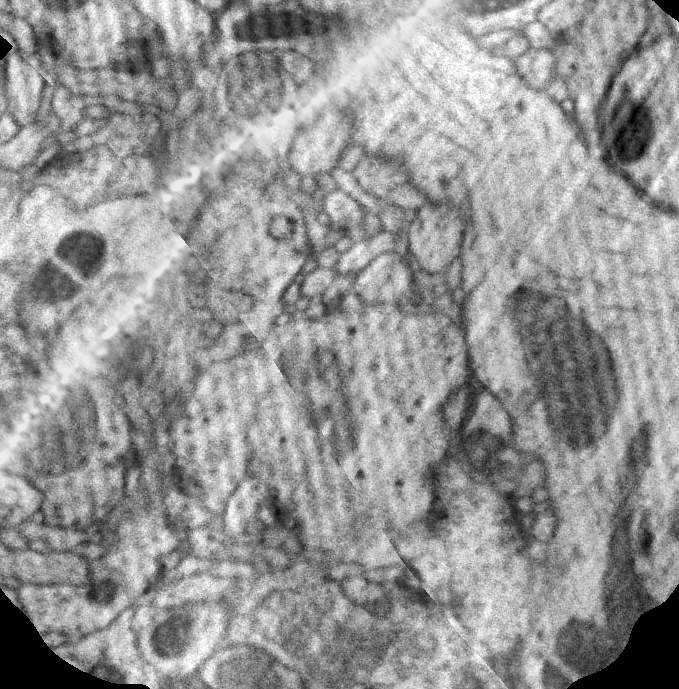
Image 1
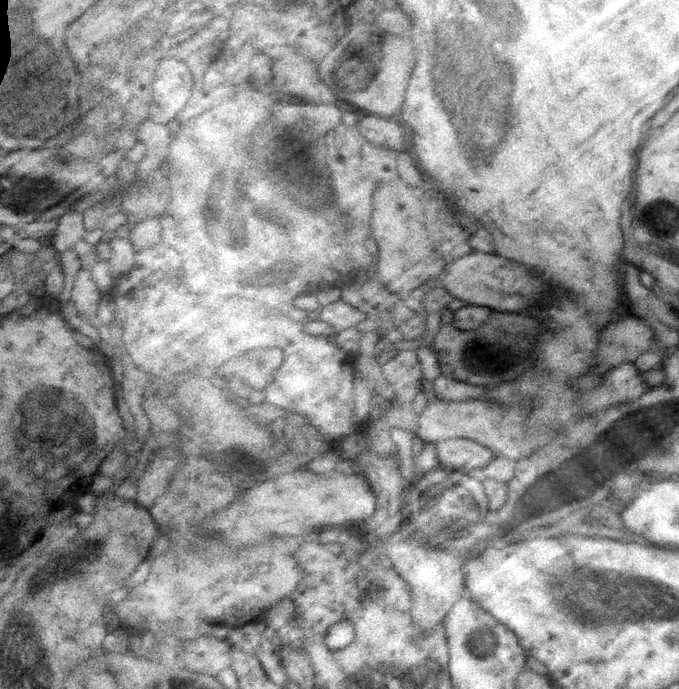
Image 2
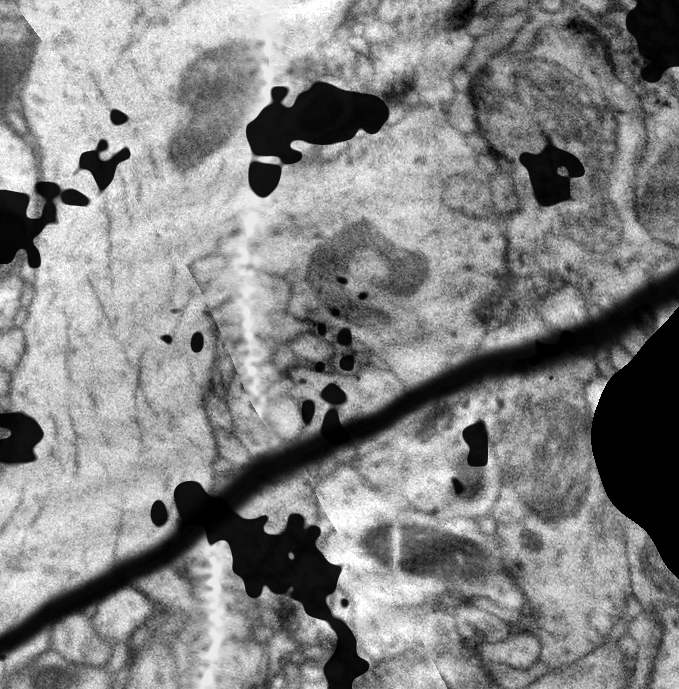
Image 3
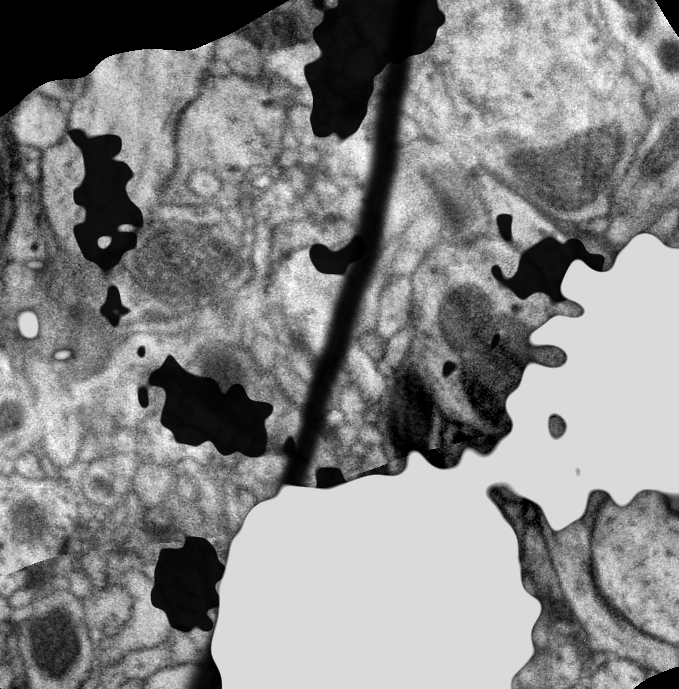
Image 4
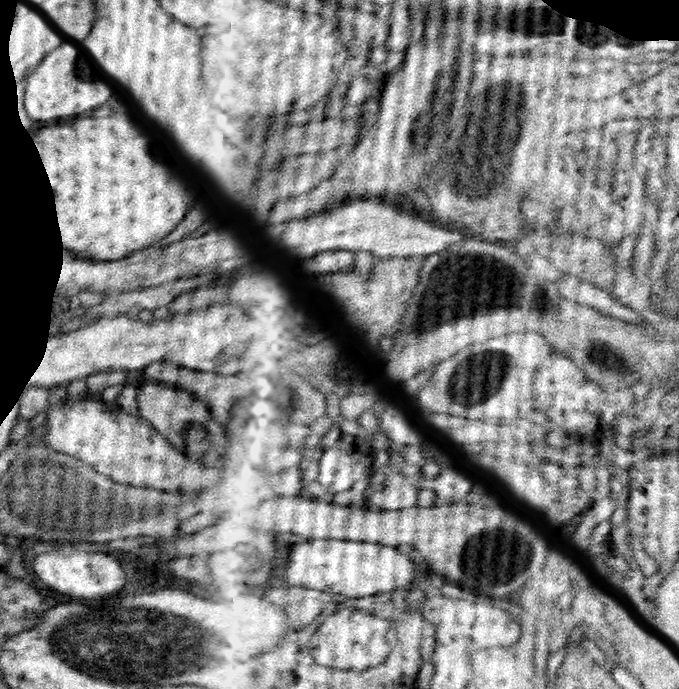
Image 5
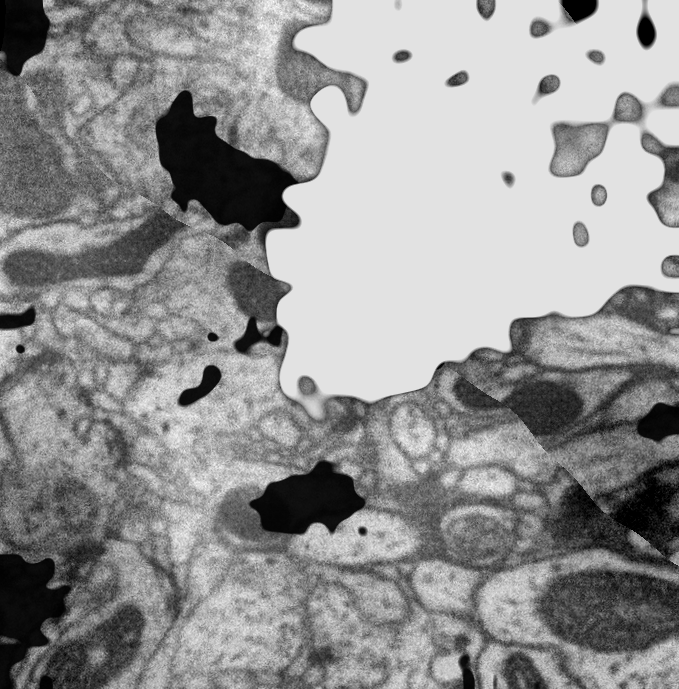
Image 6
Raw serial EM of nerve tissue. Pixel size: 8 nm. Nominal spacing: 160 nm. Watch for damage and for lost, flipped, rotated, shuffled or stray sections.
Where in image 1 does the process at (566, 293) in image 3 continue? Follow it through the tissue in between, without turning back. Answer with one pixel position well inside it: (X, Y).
(250, 495)

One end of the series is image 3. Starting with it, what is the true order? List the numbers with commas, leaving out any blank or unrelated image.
3, 1, 2, 6, 5, 4

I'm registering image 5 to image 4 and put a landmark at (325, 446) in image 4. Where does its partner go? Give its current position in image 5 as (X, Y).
(351, 455)

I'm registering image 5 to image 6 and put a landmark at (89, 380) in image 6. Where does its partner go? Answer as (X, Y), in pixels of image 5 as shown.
(631, 488)

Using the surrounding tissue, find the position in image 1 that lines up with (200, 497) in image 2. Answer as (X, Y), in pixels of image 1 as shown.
(109, 287)

